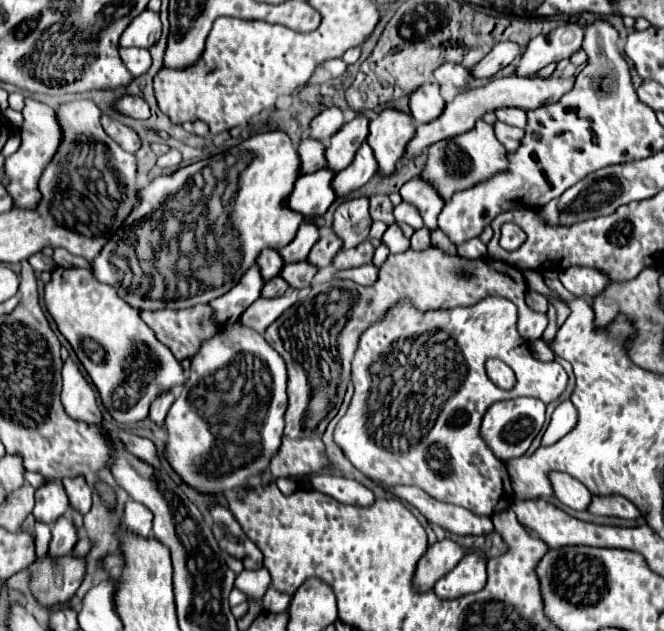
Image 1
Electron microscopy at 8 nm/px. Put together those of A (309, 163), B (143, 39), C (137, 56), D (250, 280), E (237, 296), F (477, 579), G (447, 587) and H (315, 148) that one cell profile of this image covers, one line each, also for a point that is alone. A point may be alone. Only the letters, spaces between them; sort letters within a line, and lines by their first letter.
A H
B
C
D E
F G

